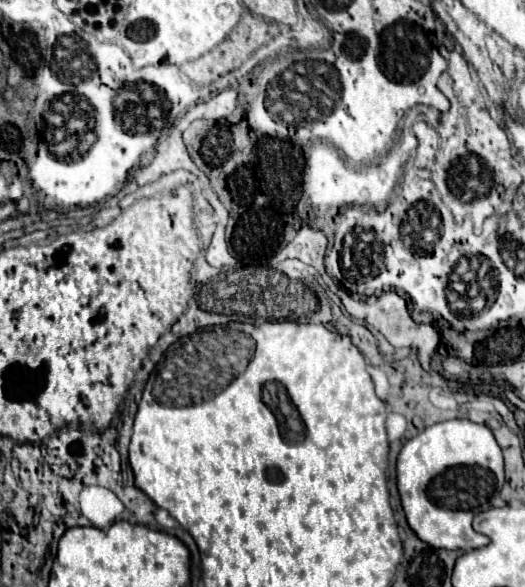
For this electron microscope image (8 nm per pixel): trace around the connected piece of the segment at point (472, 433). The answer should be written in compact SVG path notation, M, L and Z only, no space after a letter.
M447 420L433 424L411 438L397 456L397 490L407 524L423 542L429 542L429 546L441 546L445 550L471 550L489 542L487 536L477 534L471 528L471 520L477 512L491 508L491 496L499 494L503 482L503 456L493 432L487 426L469 420Z

